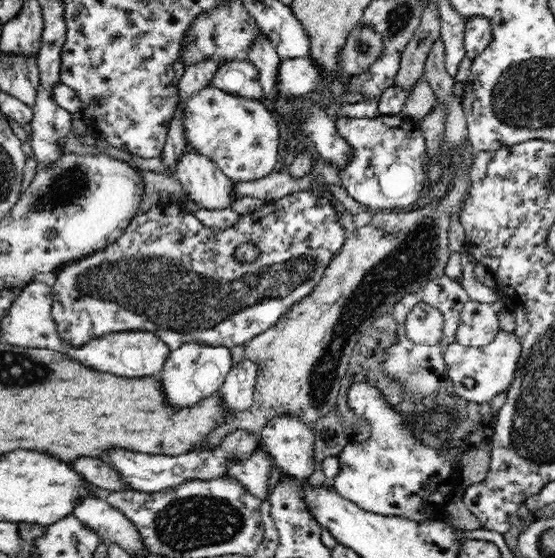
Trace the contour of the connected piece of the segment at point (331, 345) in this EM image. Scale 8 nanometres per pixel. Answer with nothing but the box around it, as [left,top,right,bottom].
[206,156,472,449]

